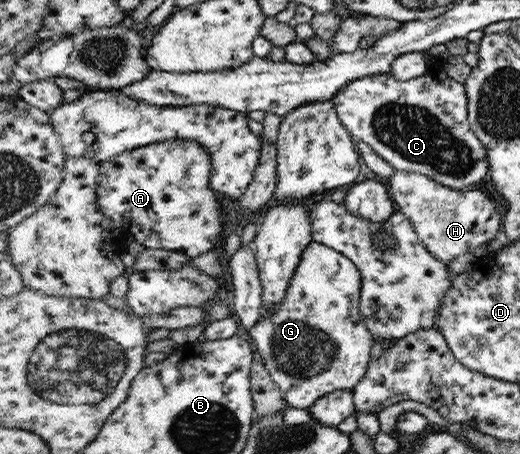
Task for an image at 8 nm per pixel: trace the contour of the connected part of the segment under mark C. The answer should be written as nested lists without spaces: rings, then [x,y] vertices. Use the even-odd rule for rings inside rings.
[[[431,66],[422,77],[398,81],[396,77],[382,73],[370,75],[342,87],[336,97],[332,98],[337,115],[342,125],[350,132],[354,140],[360,139],[382,159],[389,162],[394,170],[413,171],[429,176],[450,189],[465,189],[468,185],[477,185],[488,173],[489,162],[486,148],[476,137],[467,120],[468,95],[465,85],[452,81],[446,75],[430,73]]]

